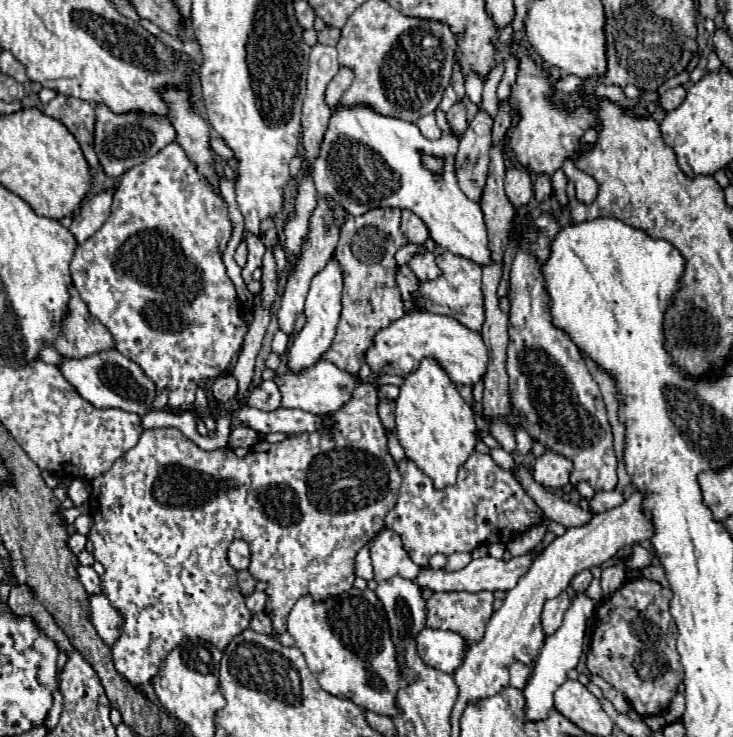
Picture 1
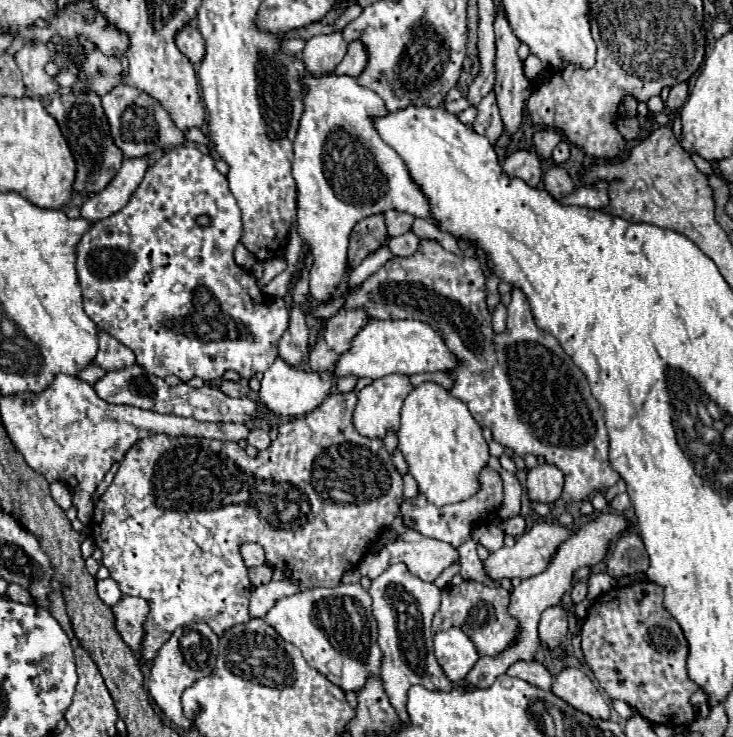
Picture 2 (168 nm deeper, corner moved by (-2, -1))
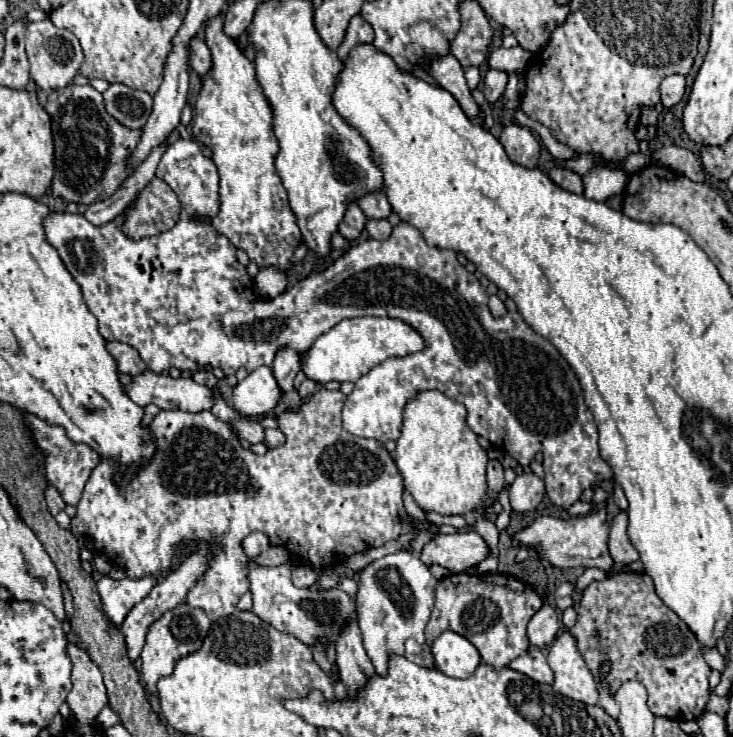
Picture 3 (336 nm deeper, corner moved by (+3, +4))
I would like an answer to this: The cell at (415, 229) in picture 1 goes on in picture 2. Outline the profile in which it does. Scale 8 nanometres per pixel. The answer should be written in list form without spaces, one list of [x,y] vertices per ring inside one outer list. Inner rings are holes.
[[[389,210],[385,212],[385,222],[387,222],[387,232],[389,236],[399,236],[399,234],[405,234],[413,228],[413,216],[411,214],[405,214],[405,212],[395,212],[395,210]]]

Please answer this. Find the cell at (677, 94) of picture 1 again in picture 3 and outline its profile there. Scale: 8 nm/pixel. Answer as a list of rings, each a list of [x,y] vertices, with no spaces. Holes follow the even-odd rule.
[[[670,75],[664,77],[664,81],[660,83],[660,93],[662,93],[662,105],[666,109],[674,107],[676,103],[682,101],[686,91],[686,77],[684,75]]]

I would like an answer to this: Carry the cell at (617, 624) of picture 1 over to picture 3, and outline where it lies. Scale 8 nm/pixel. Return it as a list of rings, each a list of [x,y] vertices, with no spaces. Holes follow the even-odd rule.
[[[620,571],[608,575],[604,581],[590,583],[578,607],[578,621],[572,629],[572,635],[578,639],[578,649],[596,679],[600,679],[600,665],[604,661],[612,663],[612,669],[606,677],[610,691],[616,691],[624,681],[638,679],[648,689],[648,707],[654,715],[664,715],[676,721],[690,721],[702,717],[702,713],[706,711],[706,703],[710,699],[710,667],[702,657],[702,645],[698,643],[690,627],[656,595],[650,575]]]

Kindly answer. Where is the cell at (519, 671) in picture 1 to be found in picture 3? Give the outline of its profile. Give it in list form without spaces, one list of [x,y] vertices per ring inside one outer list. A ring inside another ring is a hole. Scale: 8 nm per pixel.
[[[530,647],[526,651],[526,655],[514,659],[510,663],[510,667],[514,671],[520,671],[524,675],[528,675],[530,679],[538,681],[538,683],[552,683],[554,681],[554,673],[544,657],[544,653],[538,649],[538,647]]]

